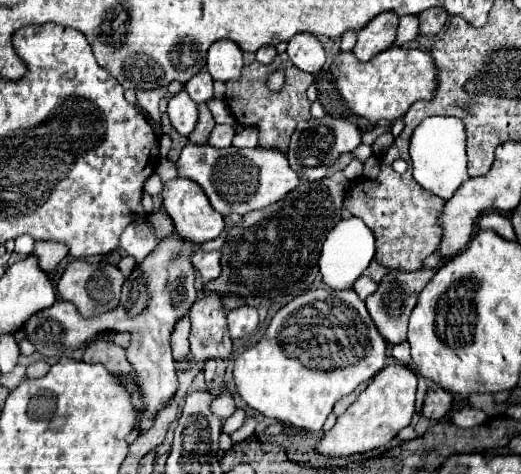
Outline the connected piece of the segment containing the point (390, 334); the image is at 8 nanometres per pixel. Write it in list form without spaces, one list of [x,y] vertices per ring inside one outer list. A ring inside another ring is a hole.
[[[418,269],[412,273],[402,273],[402,271],[388,271],[384,275],[384,279],[378,283],[378,291],[374,295],[370,295],[366,299],[366,307],[368,313],[376,325],[376,329],[380,331],[380,335],[396,345],[406,341],[406,327],[408,327],[408,317],[418,301],[420,291],[426,287],[426,283],[430,281],[430,277],[436,273],[436,269]]]

